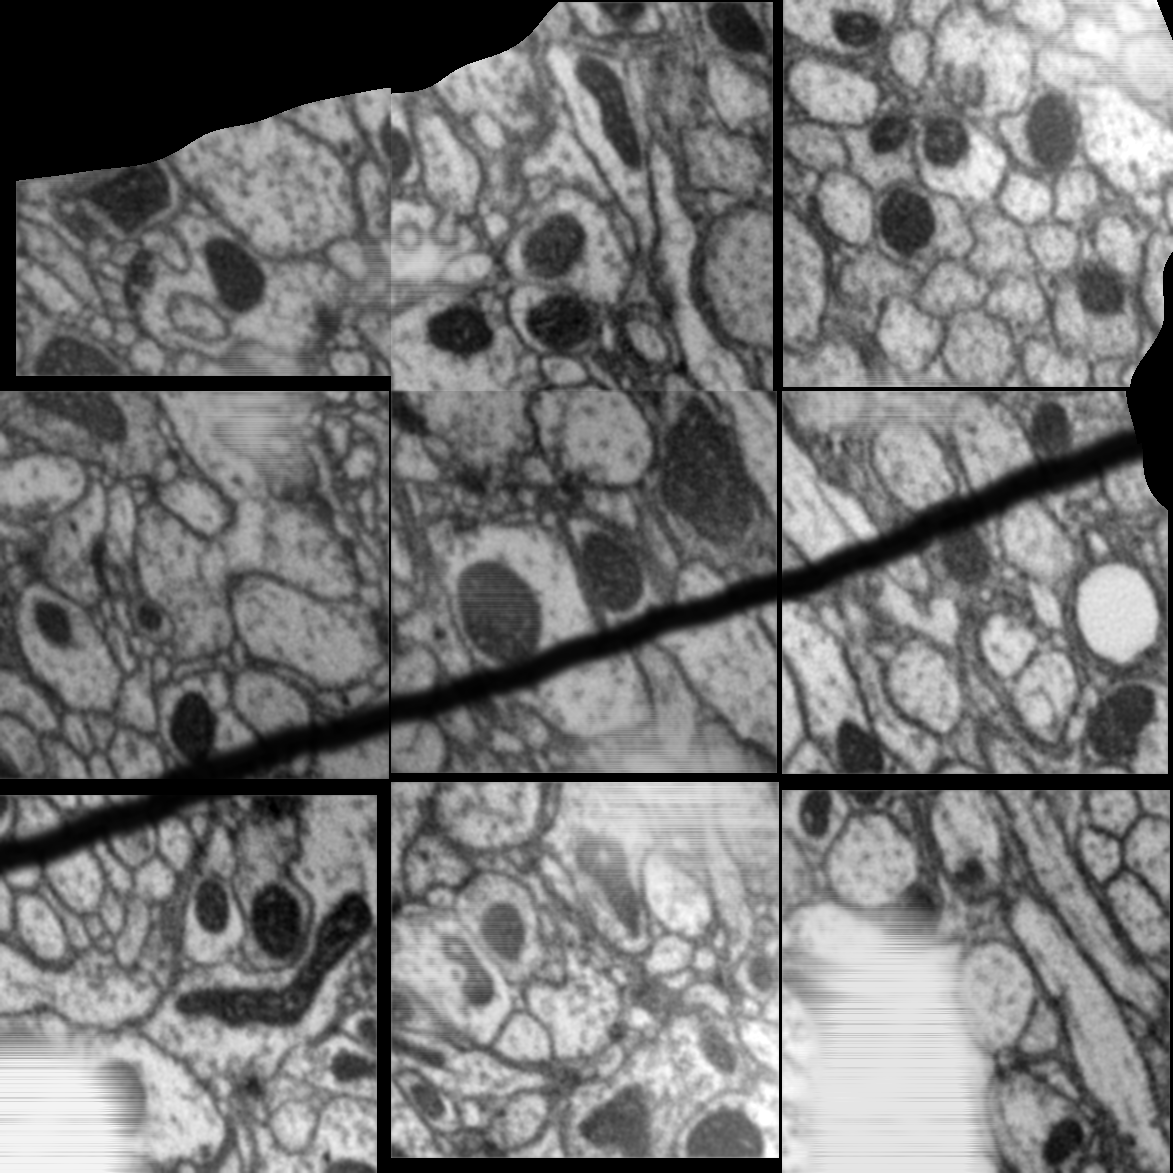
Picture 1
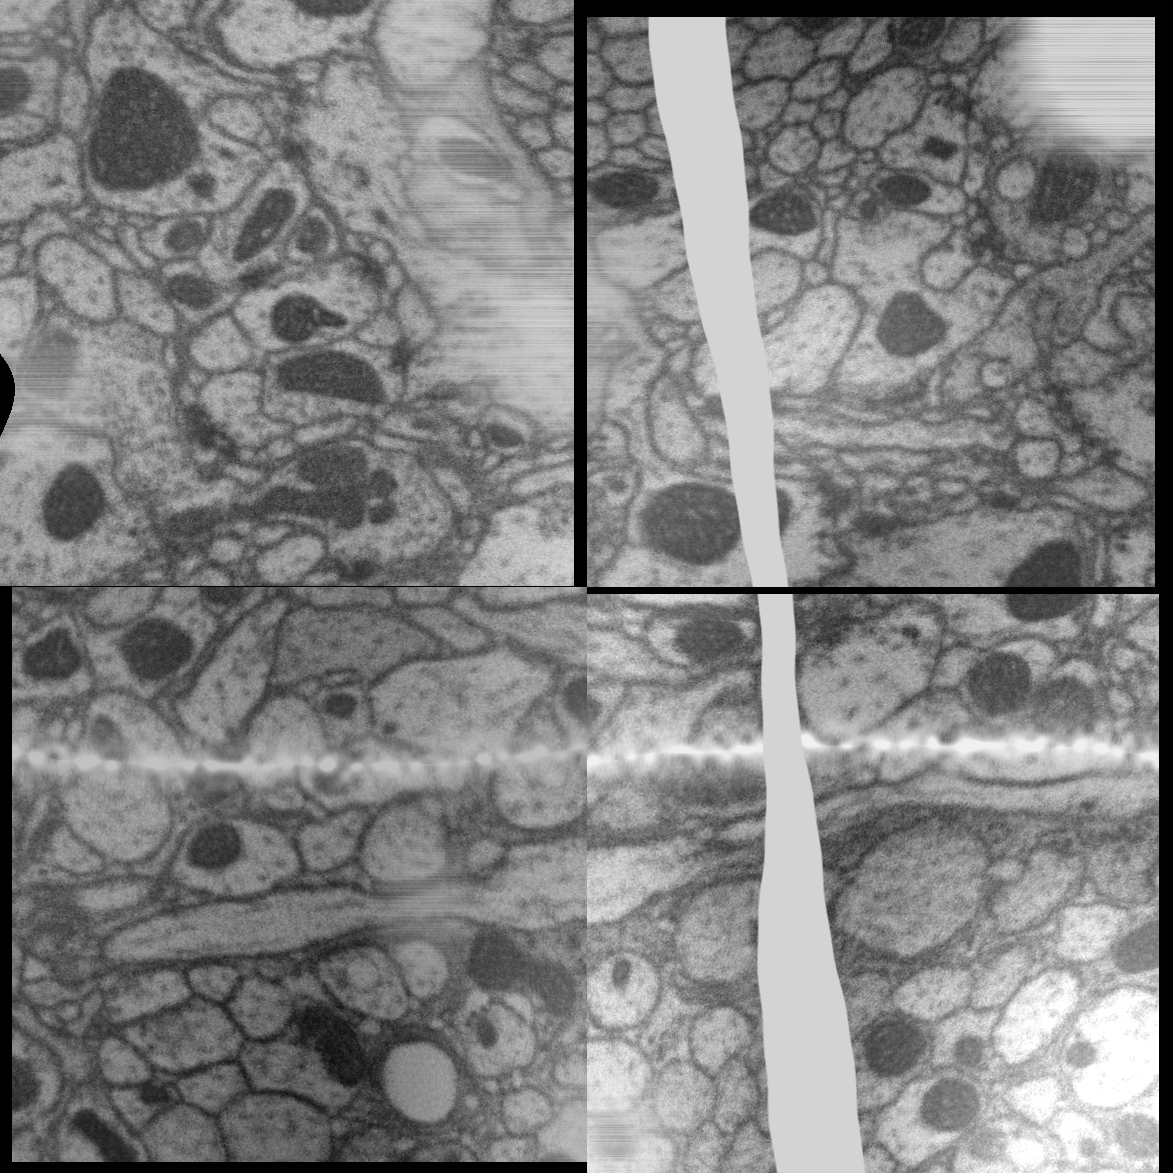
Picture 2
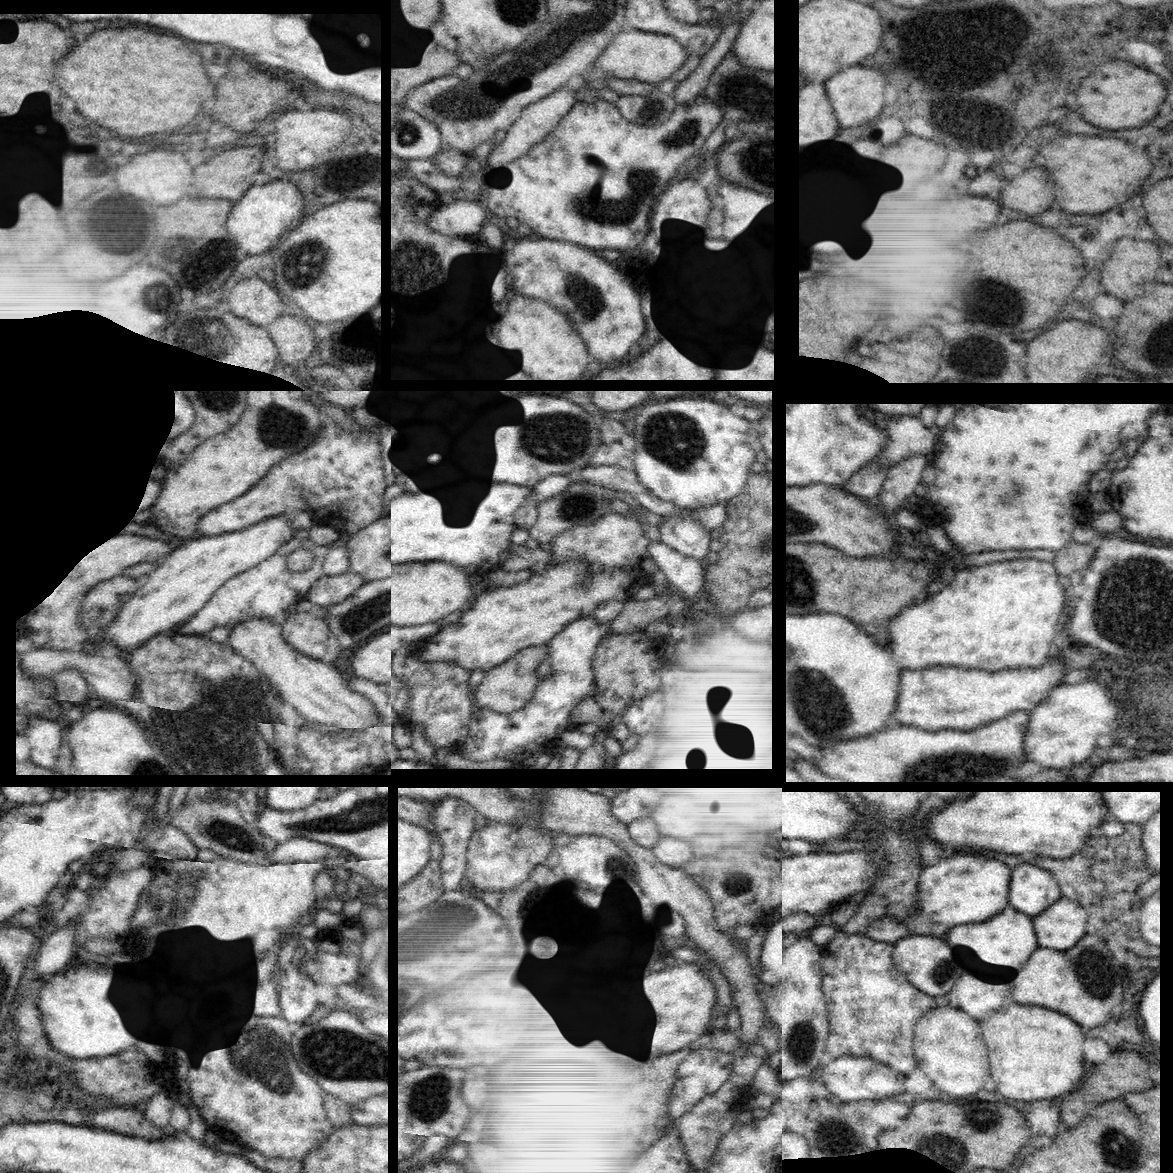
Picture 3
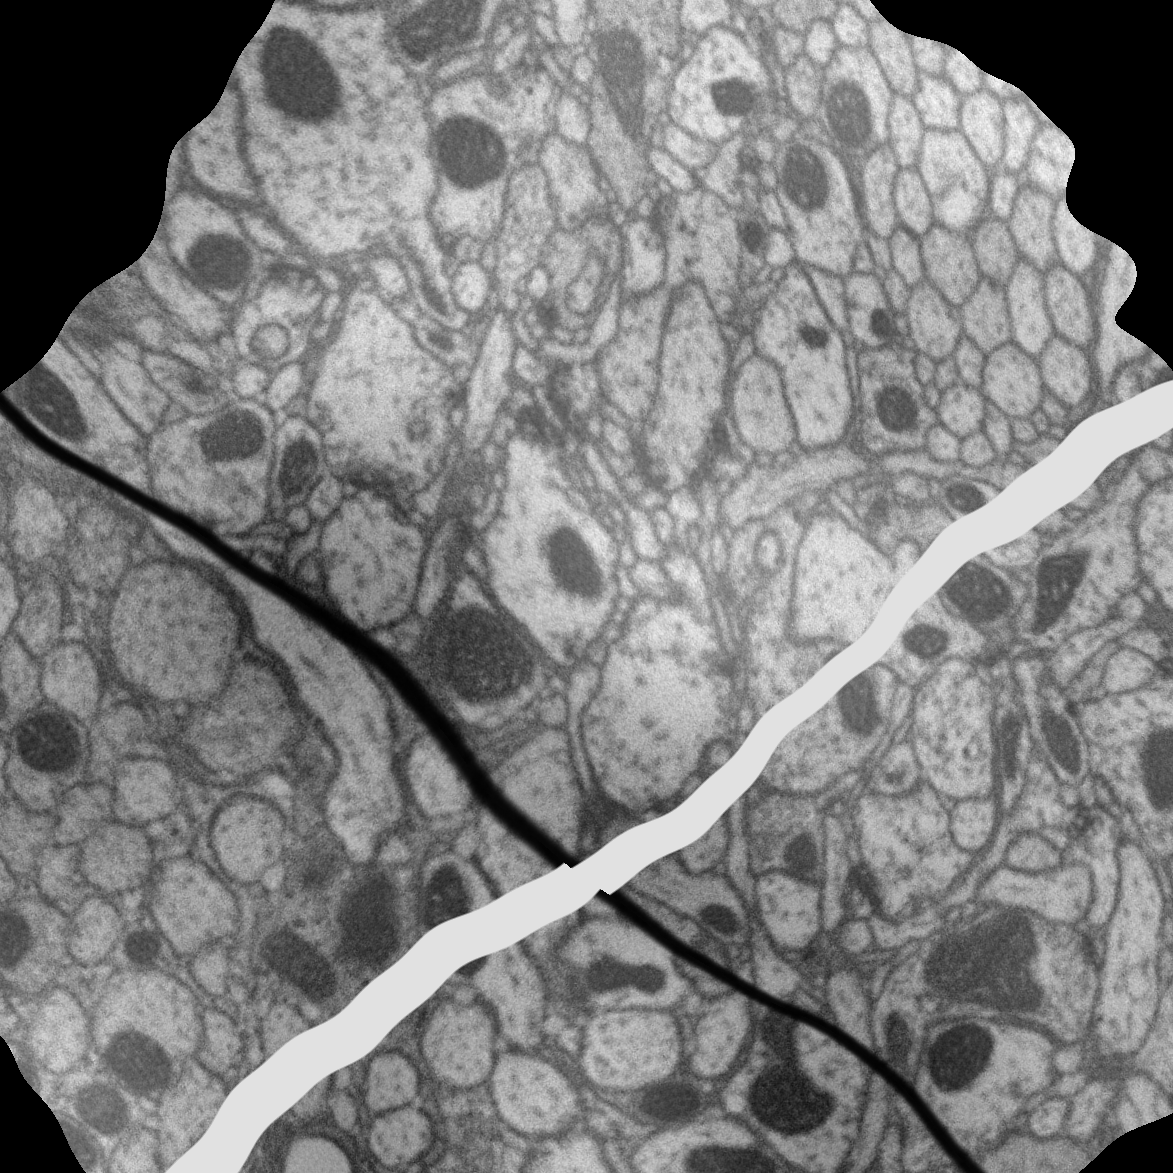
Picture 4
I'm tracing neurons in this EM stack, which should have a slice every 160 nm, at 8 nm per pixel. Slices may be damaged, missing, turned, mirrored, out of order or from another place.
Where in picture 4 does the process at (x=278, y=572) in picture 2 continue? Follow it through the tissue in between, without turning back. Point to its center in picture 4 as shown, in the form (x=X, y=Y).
(x=790, y=906)

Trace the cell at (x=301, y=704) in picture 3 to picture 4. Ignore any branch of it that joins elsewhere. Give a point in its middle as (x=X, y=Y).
(x=1062, y=895)

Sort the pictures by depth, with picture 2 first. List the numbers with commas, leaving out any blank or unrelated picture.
2, 1, 4, 3

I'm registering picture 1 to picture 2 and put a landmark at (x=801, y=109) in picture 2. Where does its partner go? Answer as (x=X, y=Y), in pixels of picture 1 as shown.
(x=89, y=763)

